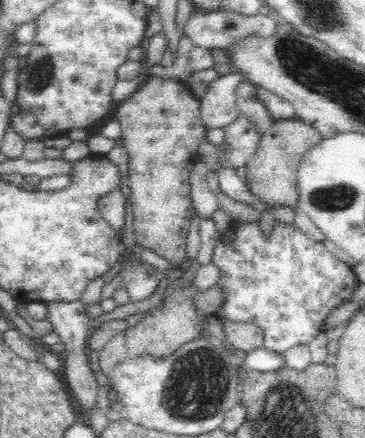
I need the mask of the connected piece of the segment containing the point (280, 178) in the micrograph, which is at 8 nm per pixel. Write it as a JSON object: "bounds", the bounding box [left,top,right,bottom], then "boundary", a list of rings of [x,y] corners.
{"bounds":[245,119,323,210],"boundary":[[[299,119],[277,120],[261,136],[256,155],[245,164],[247,188],[260,202],[268,204],[274,209],[278,206],[299,210],[298,183],[296,172],[303,160],[303,156],[314,146],[317,146],[323,137],[317,130]]]}

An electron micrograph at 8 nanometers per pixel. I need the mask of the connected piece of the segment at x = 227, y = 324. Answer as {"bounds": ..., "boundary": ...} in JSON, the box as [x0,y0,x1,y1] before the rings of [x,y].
{"bounds":[223,319,264,353],"boundary":[[[226,319],[223,322],[223,331],[228,344],[246,353],[256,350],[255,348],[264,342],[264,329],[260,328],[254,321]]]}

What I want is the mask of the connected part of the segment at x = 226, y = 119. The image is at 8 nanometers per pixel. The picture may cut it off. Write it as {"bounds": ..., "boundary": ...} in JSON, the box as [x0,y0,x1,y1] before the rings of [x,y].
{"bounds":[199,70,244,128],"boundary":[[[231,70],[209,84],[205,96],[199,100],[200,117],[205,128],[223,128],[238,120],[241,112],[236,106],[238,97],[234,90],[244,80],[244,75]]]}

